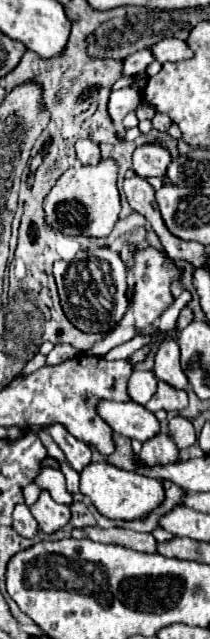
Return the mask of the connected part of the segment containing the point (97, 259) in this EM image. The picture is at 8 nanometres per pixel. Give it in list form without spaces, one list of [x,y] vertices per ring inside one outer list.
[[[110,248],[80,250],[70,262],[54,262],[54,278],[64,314],[82,332],[108,332],[108,328],[114,328],[122,320],[128,310],[126,276],[124,262]]]

